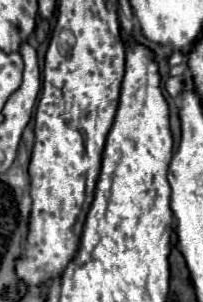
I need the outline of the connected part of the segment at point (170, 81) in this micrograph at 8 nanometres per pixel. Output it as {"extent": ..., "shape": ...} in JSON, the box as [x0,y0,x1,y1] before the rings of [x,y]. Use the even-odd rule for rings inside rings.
{"extent":[165,76,183,97],"shape":[[[183,76],[169,77],[165,81],[165,89],[171,97],[180,95],[183,91]]]}

